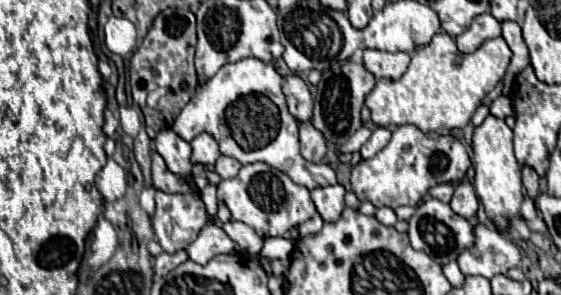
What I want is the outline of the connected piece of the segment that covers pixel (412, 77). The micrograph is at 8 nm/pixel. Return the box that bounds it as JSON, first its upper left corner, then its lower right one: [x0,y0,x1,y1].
[366,32,510,132]

